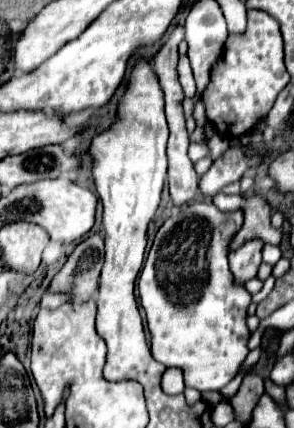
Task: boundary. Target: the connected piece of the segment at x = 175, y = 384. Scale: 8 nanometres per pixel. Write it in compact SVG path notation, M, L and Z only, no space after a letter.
M169 367L163 375L163 391L169 395L179 395L183 393L185 383L183 383L183 371L177 367Z

